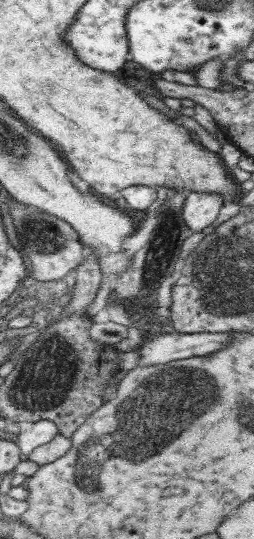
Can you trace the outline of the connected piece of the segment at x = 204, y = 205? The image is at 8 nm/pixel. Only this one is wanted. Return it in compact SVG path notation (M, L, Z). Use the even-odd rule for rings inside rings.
M189 192L186 194L183 218L194 232L202 231L218 217L218 211L224 203L220 194L210 192Z

